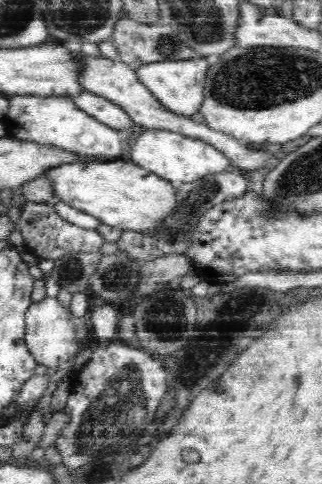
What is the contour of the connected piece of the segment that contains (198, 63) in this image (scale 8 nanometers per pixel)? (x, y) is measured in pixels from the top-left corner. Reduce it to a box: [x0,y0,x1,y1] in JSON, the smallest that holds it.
[137,56,212,115]

